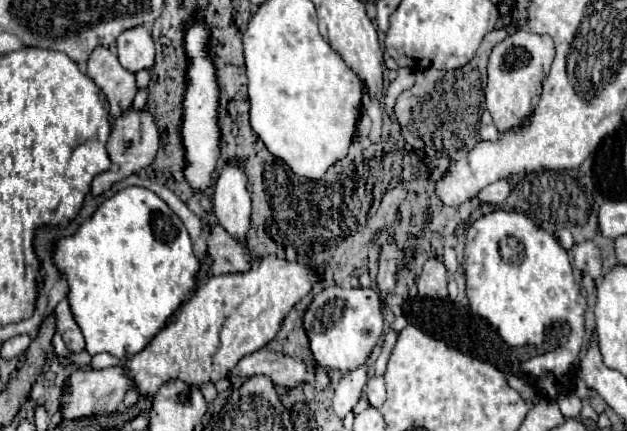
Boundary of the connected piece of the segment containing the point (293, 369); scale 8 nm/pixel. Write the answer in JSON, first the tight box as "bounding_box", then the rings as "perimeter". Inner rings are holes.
{"bounding_box":[231,348,329,388],"perimeter":[[[267,348],[255,350],[239,360],[239,364],[231,370],[237,378],[249,378],[249,376],[269,376],[277,386],[293,386],[301,382],[317,384],[317,388],[329,386],[327,370],[315,368],[309,370],[301,360],[295,360],[291,356],[277,356],[277,352],[271,352]]]}

